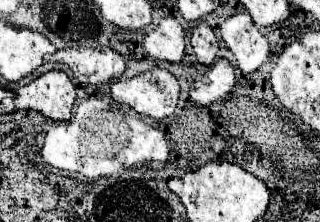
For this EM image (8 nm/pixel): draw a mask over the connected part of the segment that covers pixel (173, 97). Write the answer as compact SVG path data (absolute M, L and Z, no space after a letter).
M152 68L130 80L116 80L110 84L112 98L138 114L164 120L174 114L178 104L178 80L164 68Z

